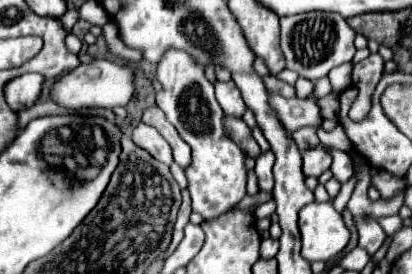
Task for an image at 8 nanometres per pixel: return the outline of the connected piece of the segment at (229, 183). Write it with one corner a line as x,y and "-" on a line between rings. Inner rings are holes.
168,50
158,64
158,82
162,90
156,94
156,104
166,112
184,142
192,148
192,162
186,168
188,190
192,196
192,210
214,218
226,214
246,196
246,154
234,144
224,128
224,112
214,96
214,86
206,80
202,66
182,50

